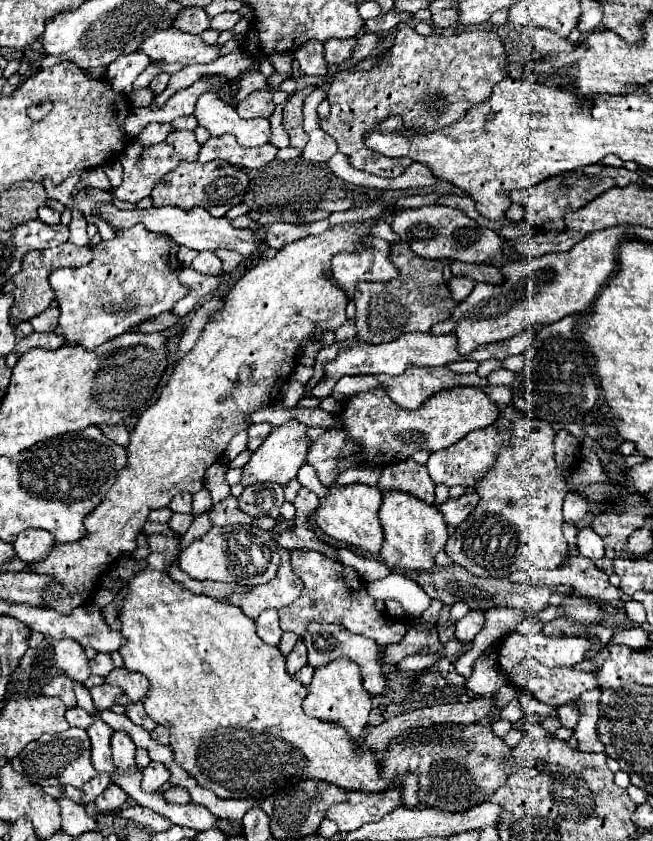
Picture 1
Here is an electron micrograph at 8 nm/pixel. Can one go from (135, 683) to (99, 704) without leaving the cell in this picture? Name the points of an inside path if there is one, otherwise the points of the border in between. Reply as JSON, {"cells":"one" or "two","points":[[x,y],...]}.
{"cells":"two","points":[[106,683],[111,684],[112,686],[118,685],[121,688],[121,691],[123,691],[122,697],[119,699],[118,703]]}

